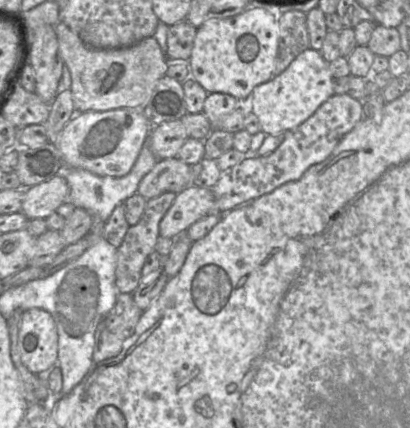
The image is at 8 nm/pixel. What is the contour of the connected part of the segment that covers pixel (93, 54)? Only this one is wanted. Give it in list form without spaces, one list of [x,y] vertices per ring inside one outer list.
[[[62,21],[55,26],[55,31],[61,57],[72,77],[71,92],[76,112],[108,111],[119,108],[143,110],[143,107],[151,98],[157,83],[166,76],[170,61],[154,37],[147,37],[126,48],[94,49],[87,46],[82,39]]]

